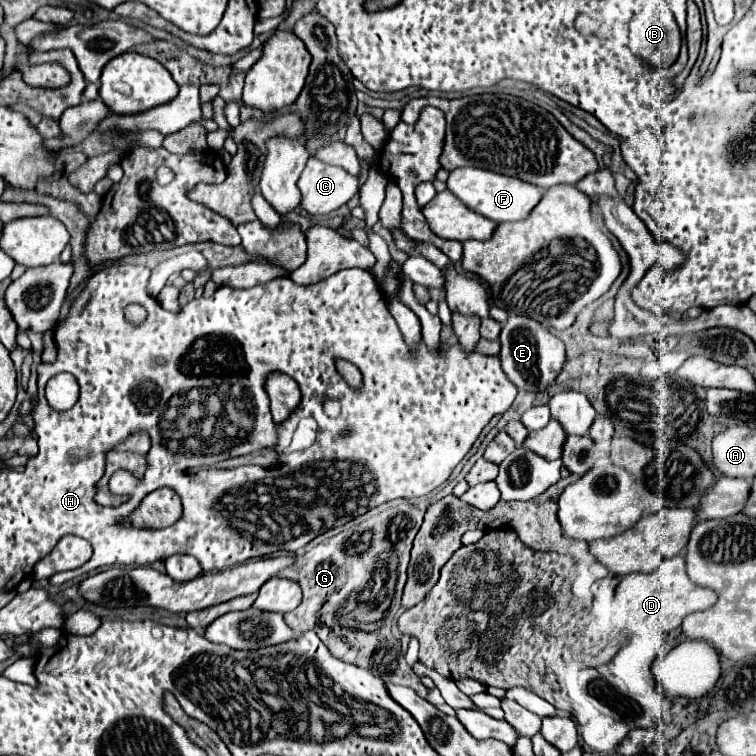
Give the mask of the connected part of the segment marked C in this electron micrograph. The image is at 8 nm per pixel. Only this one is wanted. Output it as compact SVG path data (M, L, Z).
M308 158L298 186L302 192L302 210L308 214L330 214L358 192L358 178L338 166Z

